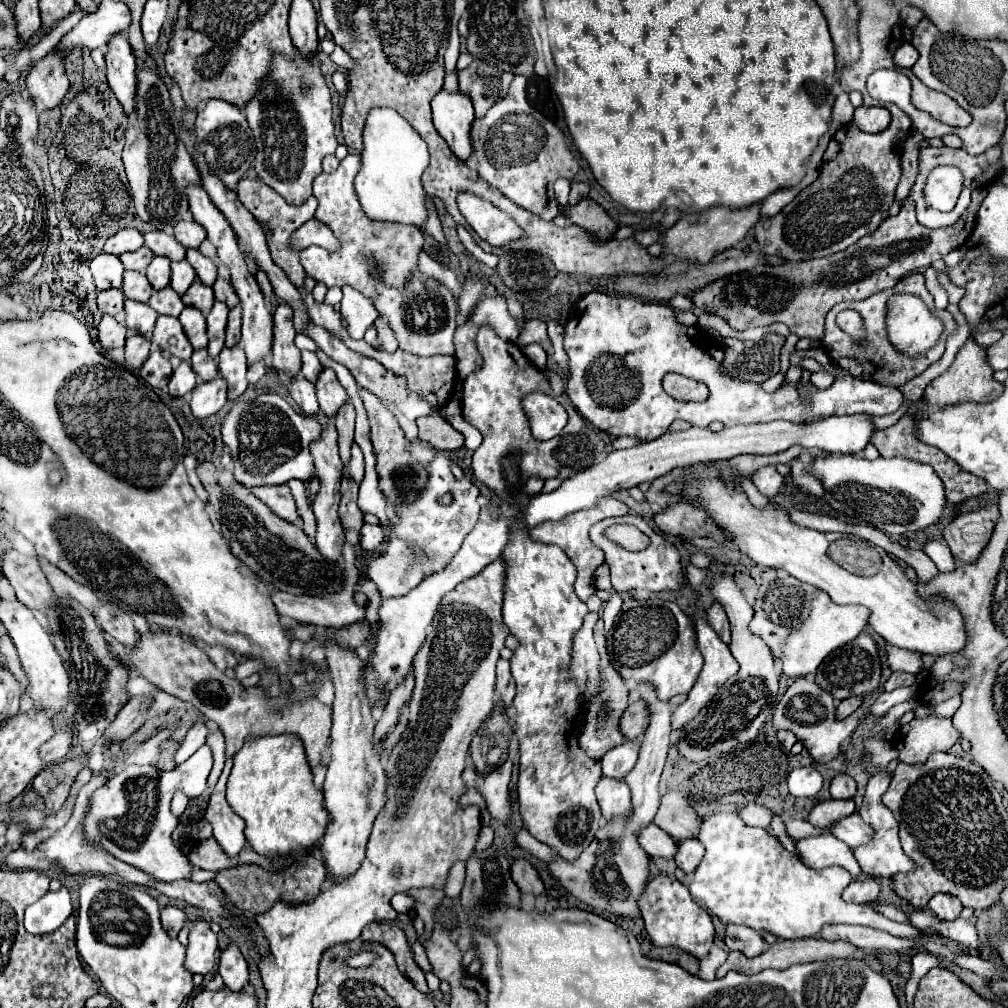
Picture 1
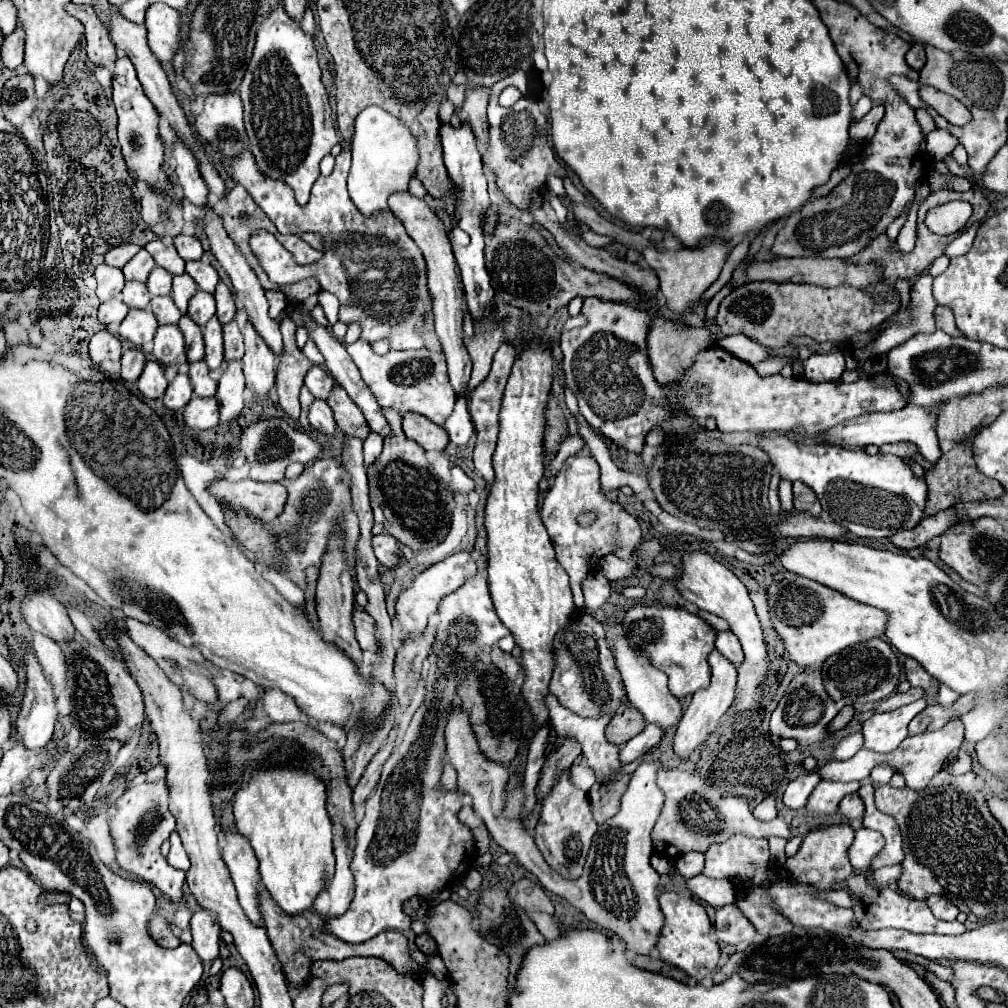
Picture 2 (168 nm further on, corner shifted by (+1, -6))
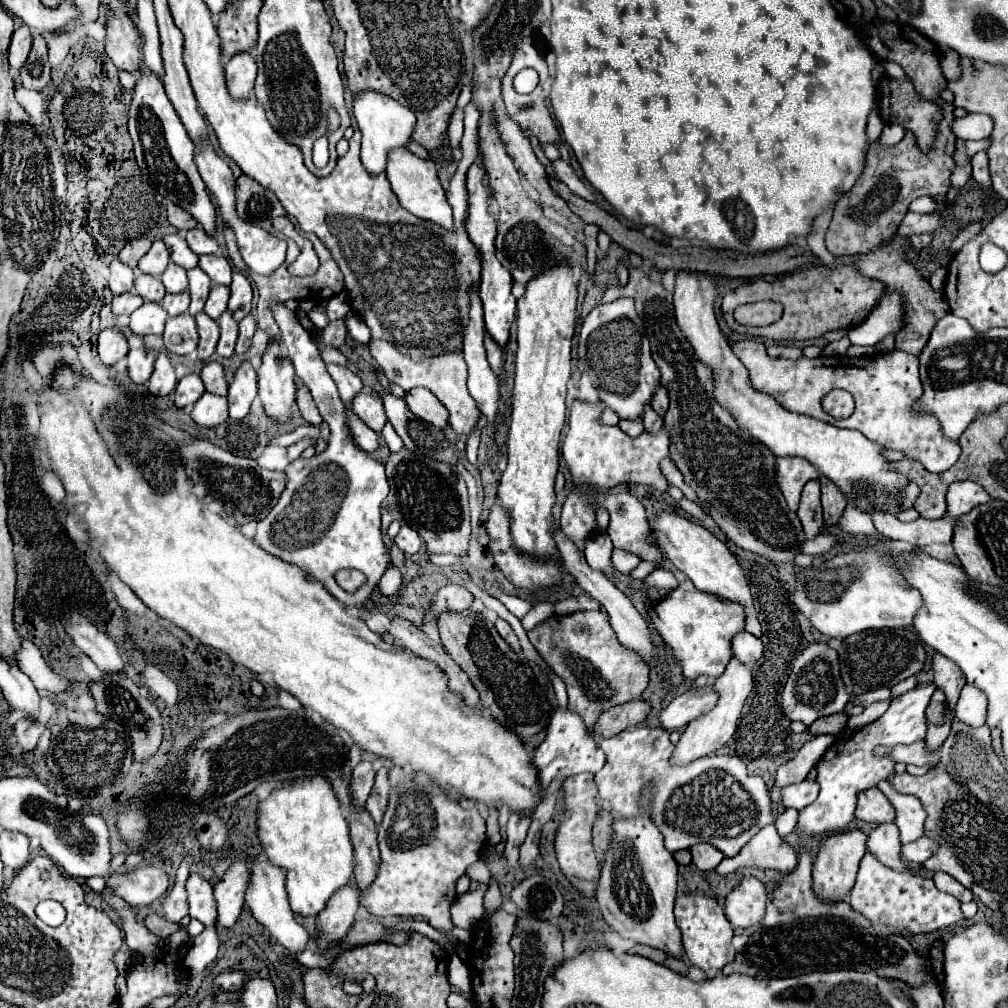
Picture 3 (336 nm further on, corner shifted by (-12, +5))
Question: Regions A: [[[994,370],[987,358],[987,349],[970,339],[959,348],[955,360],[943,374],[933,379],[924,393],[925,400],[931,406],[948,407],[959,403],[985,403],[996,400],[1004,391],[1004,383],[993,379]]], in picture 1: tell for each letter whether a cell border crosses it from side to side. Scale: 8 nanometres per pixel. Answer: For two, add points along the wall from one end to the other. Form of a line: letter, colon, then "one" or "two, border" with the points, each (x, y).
A: one

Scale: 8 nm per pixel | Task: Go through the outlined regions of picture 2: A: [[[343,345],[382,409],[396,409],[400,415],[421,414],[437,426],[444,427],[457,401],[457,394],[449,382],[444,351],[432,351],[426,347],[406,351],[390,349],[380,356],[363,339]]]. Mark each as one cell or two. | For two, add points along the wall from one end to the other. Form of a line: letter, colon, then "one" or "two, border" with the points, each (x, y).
A: one

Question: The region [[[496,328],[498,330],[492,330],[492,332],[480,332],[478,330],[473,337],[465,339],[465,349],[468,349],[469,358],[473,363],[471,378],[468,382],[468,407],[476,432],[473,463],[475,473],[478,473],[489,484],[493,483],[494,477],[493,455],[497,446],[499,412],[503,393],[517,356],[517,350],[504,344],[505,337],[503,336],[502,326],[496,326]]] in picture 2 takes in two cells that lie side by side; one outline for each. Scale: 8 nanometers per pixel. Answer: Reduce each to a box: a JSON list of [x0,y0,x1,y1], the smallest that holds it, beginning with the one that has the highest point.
[[465,326,505,393],[468,343,517,483]]

